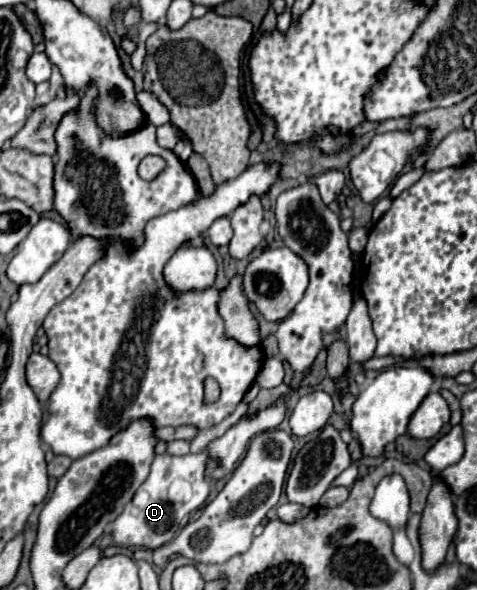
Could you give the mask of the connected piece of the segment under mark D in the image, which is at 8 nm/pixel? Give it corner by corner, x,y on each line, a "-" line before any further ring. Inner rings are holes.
208,451
188,453
184,457
174,457
168,453
156,455
148,479
140,485
132,501
110,525
114,543
120,547
158,549
164,543
172,541
180,529
180,521
192,511
200,509
212,491
214,483
206,479
208,459

